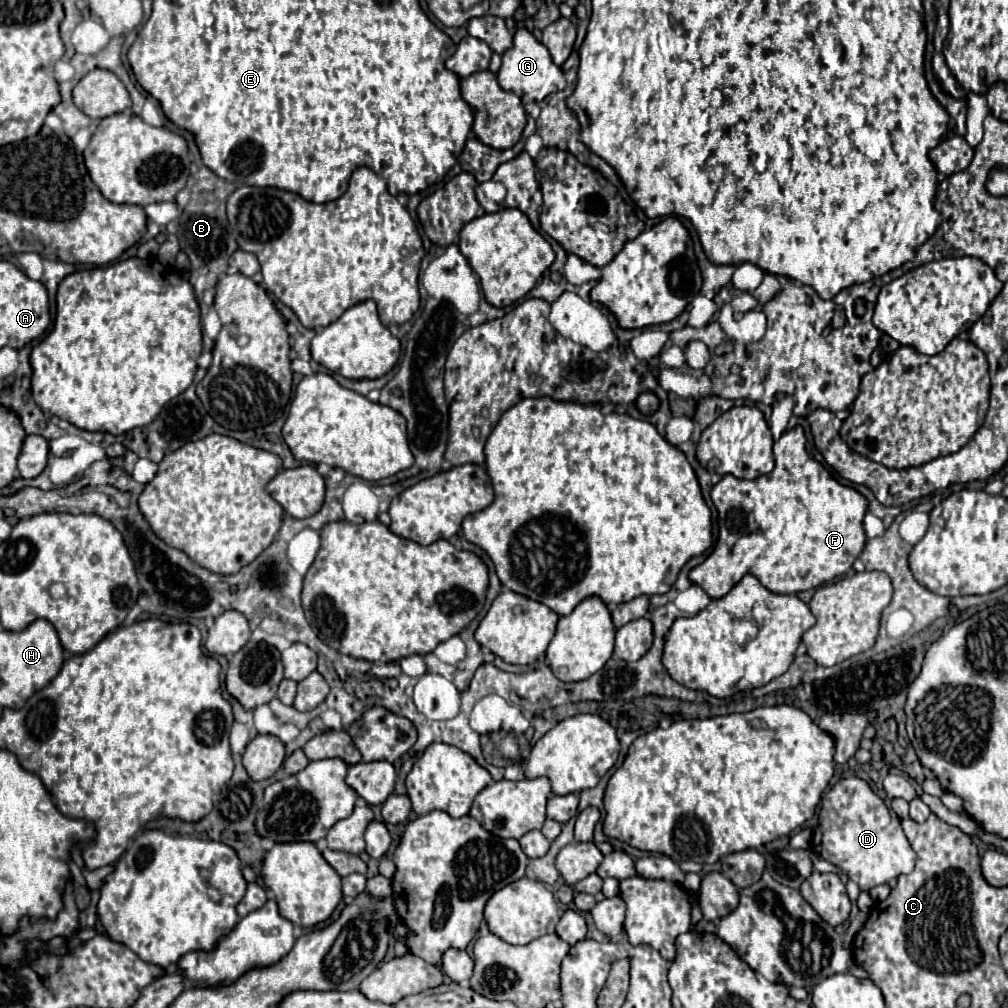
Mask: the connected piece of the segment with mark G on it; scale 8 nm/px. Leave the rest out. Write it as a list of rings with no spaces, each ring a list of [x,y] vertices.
[[[524,28],[516,30],[514,46],[510,50],[506,50],[502,56],[502,66],[498,70],[498,82],[504,90],[520,96],[520,100],[524,104],[542,102],[552,92],[566,88],[566,78],[564,78],[562,70],[558,66],[554,66],[548,50],[540,42],[536,42],[536,38]]]

